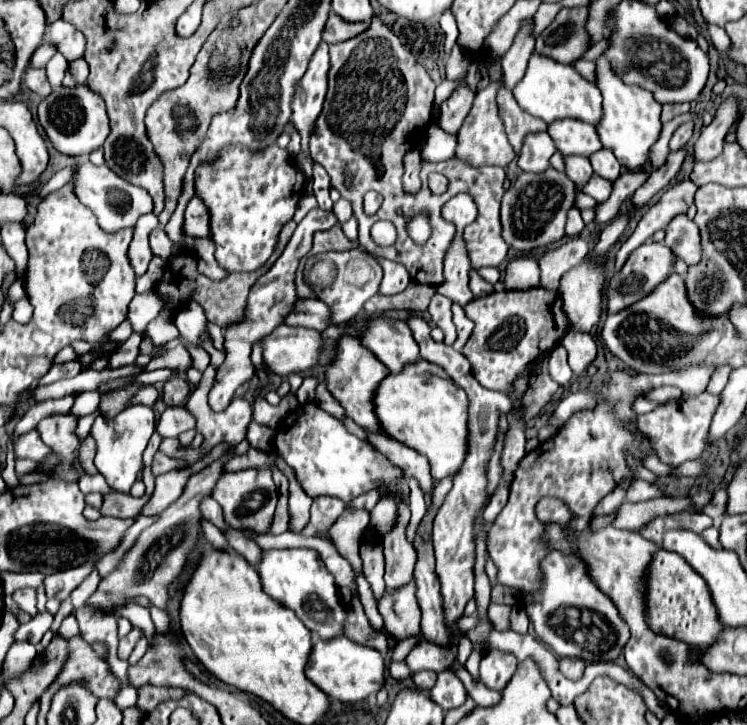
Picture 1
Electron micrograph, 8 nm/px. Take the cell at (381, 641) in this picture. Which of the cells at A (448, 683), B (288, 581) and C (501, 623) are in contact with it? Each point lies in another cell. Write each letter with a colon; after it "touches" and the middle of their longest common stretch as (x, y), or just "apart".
A: apart
B: touches (344, 621)
C: apart

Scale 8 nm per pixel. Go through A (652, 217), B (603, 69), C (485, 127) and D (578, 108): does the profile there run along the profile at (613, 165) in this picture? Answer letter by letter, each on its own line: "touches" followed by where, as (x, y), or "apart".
A: apart
B: touches (614, 154)
C: apart
D: apart

